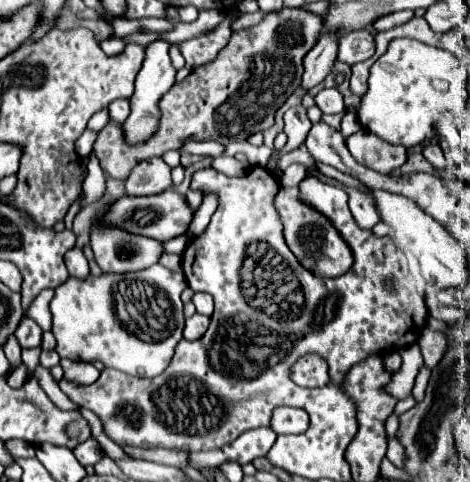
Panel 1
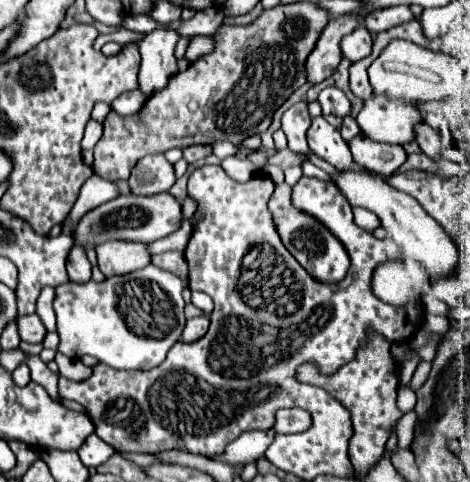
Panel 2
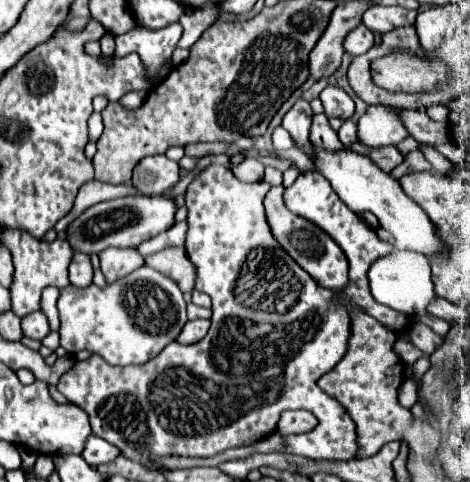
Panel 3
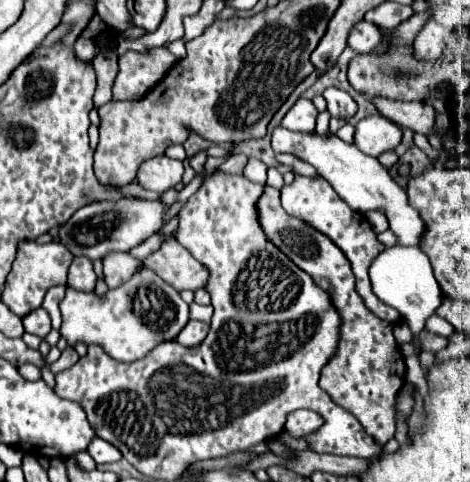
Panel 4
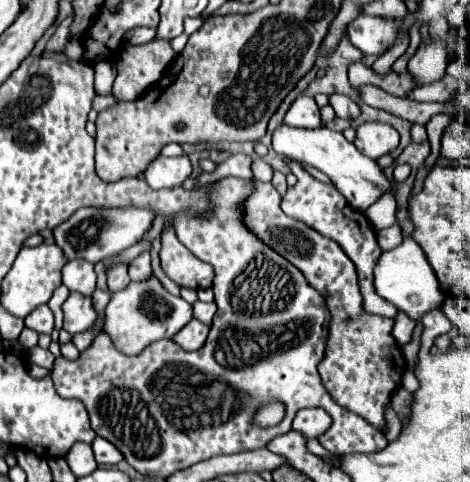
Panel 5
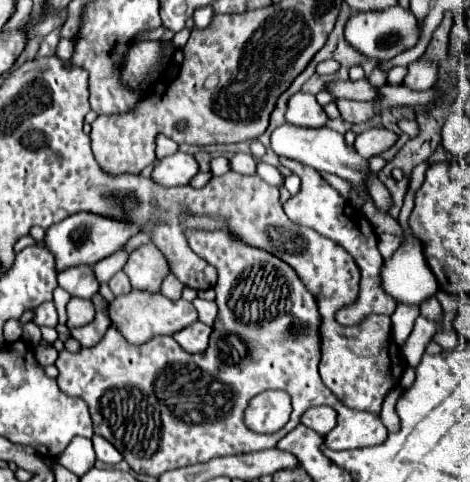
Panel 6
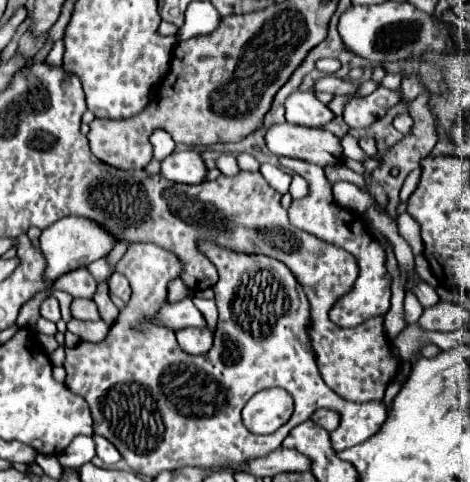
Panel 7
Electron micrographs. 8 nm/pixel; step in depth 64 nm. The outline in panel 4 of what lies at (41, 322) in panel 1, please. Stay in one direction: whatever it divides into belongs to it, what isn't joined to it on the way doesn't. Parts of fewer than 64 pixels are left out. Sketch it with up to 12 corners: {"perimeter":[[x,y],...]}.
{"perimeter":[[62,286],[48,290],[42,307],[51,318],[52,328],[62,324],[59,304],[64,298]]}

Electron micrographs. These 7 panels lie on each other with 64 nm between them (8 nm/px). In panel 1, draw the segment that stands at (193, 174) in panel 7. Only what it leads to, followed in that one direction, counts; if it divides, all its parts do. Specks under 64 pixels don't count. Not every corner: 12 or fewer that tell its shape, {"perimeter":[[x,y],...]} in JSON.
{"perimeter":[[162,158],[140,162],[126,180],[128,196],[152,196],[172,186]]}

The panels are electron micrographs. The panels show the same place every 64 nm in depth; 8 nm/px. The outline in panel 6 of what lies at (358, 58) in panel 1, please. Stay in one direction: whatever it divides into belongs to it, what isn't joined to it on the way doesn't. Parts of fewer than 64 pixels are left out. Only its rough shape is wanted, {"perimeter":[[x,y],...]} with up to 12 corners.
{"perimeter":[[400,6],[356,12],[344,36],[368,58],[416,46],[420,26]]}

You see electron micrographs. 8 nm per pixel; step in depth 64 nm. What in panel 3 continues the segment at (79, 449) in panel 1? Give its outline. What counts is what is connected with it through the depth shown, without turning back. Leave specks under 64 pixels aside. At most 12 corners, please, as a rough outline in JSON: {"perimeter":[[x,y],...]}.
{"perimeter":[[90,436],[80,454],[90,466],[108,464],[118,448]]}

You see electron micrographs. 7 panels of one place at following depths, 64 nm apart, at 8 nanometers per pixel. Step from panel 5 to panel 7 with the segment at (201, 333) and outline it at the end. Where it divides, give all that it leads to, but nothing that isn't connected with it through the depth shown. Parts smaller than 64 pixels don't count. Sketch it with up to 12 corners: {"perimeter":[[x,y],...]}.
{"perimeter":[[210,328],[176,332],[188,354],[206,354],[212,348]]}

